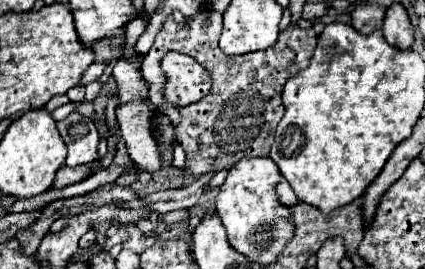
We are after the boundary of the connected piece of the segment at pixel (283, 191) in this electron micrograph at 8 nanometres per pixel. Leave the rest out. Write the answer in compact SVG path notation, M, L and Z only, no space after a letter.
M281 177L280 183L276 186L276 192L280 201L286 206L291 207L300 202L289 183L283 177Z

